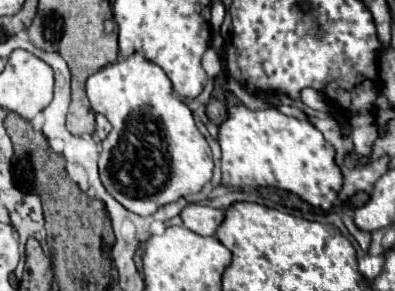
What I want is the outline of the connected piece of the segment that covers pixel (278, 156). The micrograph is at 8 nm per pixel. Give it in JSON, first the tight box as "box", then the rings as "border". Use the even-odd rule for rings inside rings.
{"box":[219,93,343,209],"border":[[[225,93],[229,117],[219,125],[223,185],[229,187],[277,187],[291,191],[311,205],[329,209],[343,185],[335,163],[335,149],[309,121],[283,115],[279,109],[251,111],[233,93]]]}

